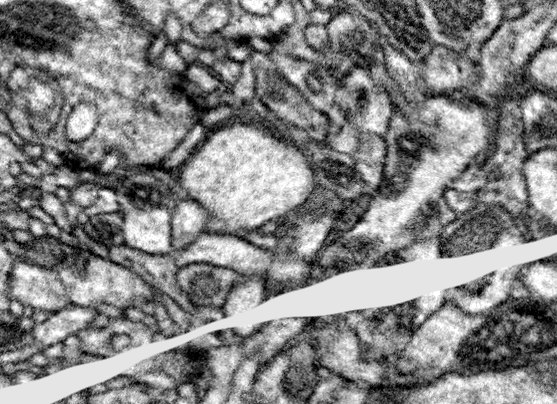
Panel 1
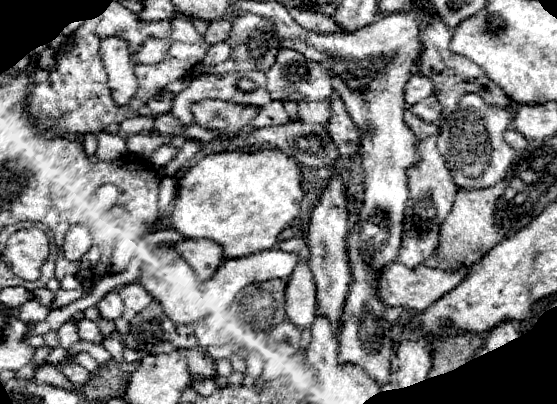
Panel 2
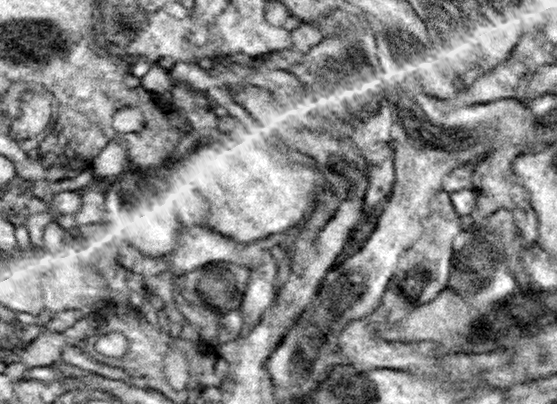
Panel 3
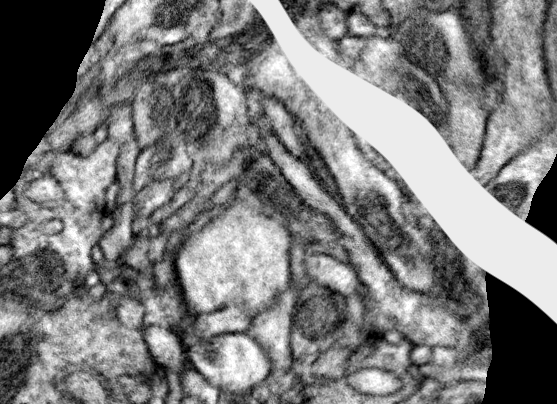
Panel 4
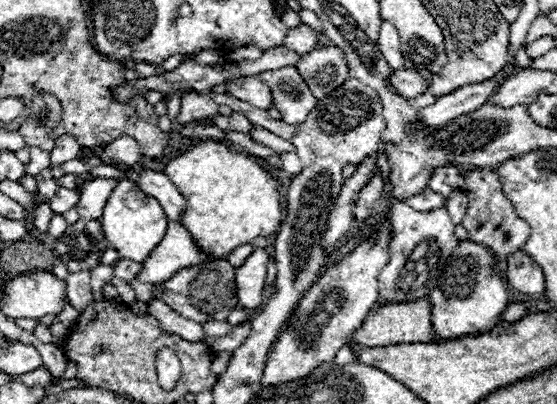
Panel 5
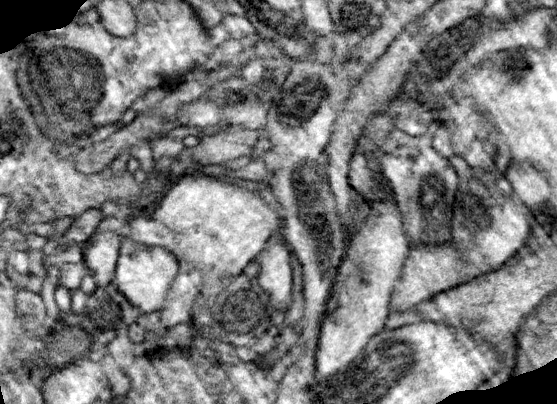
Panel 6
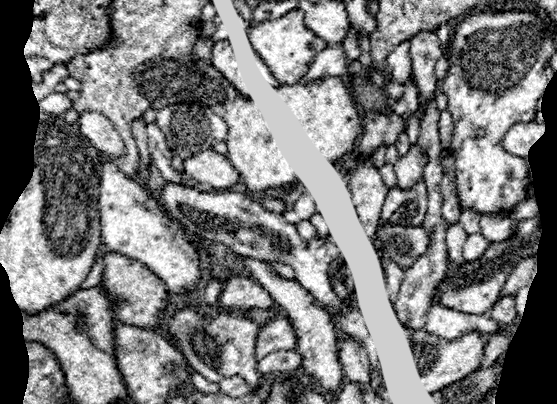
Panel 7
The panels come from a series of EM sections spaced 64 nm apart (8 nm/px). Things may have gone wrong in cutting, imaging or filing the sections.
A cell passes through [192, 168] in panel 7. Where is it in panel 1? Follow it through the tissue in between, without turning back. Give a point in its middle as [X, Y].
[246, 303]

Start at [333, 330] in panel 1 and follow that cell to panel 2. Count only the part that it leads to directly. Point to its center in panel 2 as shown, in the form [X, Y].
[416, 289]

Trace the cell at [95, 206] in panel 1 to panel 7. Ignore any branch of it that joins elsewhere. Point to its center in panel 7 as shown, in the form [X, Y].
[327, 18]

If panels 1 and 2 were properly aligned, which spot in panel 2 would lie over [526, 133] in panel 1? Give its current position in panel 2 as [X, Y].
[442, 15]

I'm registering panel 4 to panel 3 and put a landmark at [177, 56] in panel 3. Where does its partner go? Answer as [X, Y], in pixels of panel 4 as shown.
[95, 243]

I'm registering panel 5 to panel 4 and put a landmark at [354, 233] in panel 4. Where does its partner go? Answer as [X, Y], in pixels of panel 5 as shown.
[298, 290]

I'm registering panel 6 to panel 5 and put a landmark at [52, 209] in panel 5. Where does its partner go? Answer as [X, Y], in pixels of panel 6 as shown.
[68, 287]

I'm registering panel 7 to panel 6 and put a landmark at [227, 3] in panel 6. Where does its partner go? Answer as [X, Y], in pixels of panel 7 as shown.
[495, 249]

